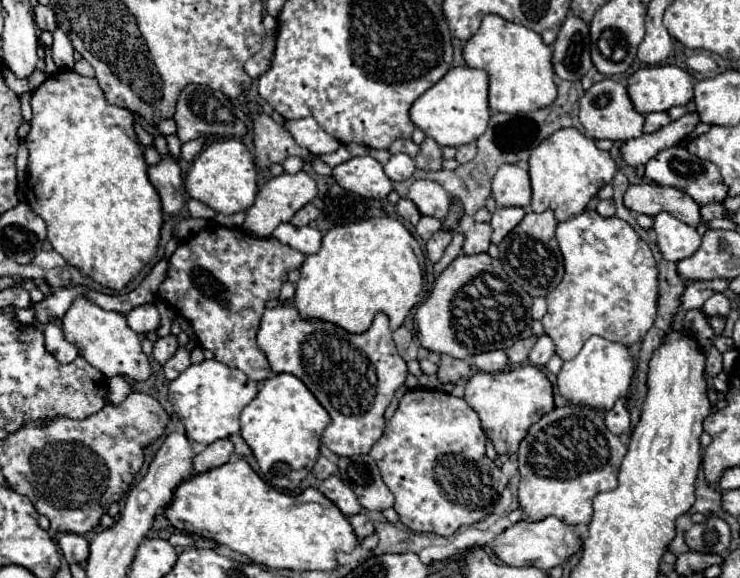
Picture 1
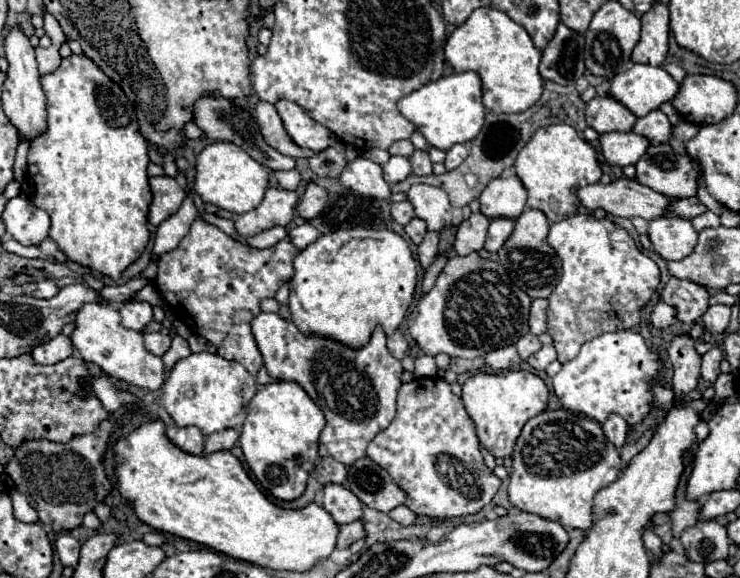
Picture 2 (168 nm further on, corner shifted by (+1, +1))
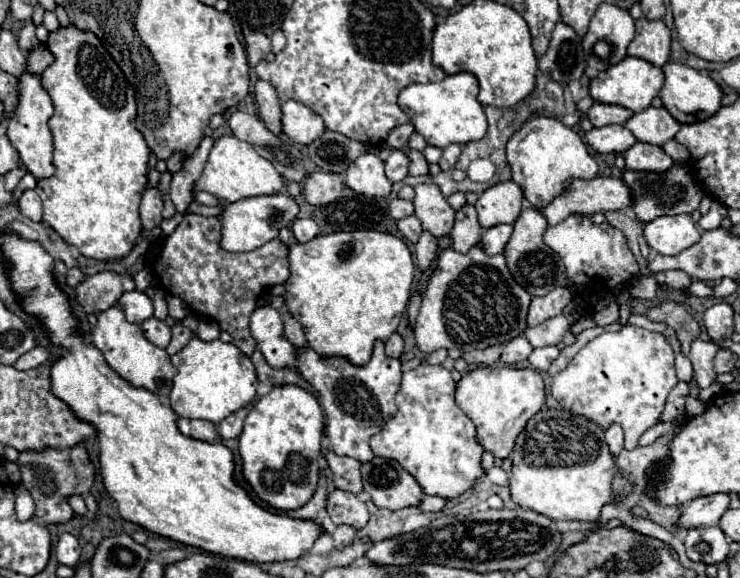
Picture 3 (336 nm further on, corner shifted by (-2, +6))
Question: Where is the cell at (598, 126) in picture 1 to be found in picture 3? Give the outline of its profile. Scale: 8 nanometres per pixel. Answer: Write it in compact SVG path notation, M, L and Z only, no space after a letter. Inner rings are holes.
M594 103L588 111L588 119L592 121L594 127L604 127L612 123L626 123L632 117L632 111L620 105L604 105L604 103Z

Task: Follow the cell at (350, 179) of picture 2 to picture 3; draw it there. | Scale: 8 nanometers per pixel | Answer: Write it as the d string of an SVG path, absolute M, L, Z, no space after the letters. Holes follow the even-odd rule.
M374 153L360 155L348 167L346 185L364 197L388 197L392 189L392 183L384 175L384 161Z

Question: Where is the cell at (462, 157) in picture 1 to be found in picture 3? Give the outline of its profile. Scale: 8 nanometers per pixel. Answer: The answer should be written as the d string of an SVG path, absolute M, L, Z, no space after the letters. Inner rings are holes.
M450 145L450 147L446 147L444 149L444 153L442 153L442 159L440 159L440 169L442 171L446 171L446 169L452 169L454 165L456 165L456 161L458 161L458 155L460 155L460 151L462 151L462 147L460 145Z

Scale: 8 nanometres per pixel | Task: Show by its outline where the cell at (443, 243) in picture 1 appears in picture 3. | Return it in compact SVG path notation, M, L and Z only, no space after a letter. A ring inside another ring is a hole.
M424 231L424 233L420 235L418 243L416 243L416 261L418 261L418 267L420 267L422 271L426 271L426 269L430 267L432 259L436 257L436 249L438 249L436 237L430 235L428 231Z

